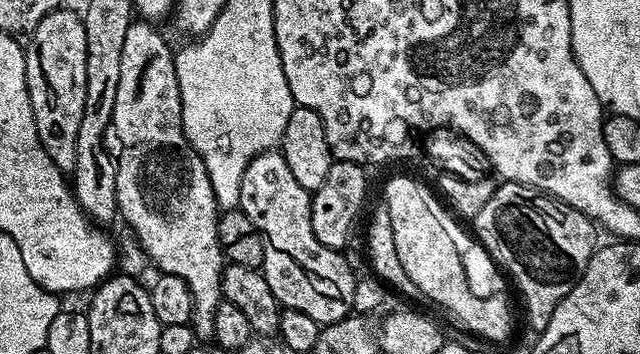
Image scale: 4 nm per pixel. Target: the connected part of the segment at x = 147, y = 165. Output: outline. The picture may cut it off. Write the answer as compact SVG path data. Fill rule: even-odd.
M140 18L127 26L127 39L123 41L123 55L119 66L119 90L115 94L115 110L105 131L106 149L114 150L117 173L115 174L115 194L120 219L129 223L131 231L137 235L136 243L146 254L148 263L153 264L161 274L175 274L191 286L193 298L193 319L191 327L198 337L209 338L215 326L215 310L223 299L221 275L227 263L221 248L221 218L207 174L203 158L185 137L181 121L181 99L179 98L179 78L175 74L174 49L169 49L167 41L161 37L156 23Z

